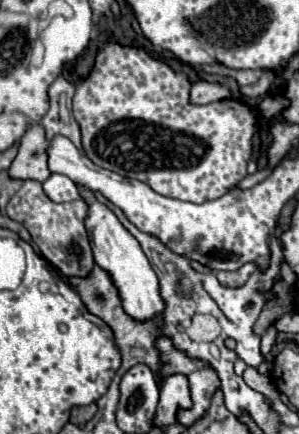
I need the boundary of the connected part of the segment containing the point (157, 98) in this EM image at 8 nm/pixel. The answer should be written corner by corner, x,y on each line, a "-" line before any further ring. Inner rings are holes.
107,42
97,52
91,74
77,84
73,98
73,114
81,126
87,158
105,170
141,180
157,194
169,198
201,204
223,196
247,176
251,136
257,130
257,118
247,104
235,98
193,106
193,102
189,102
189,90
191,82
185,74
171,70
157,58
151,58
145,48

